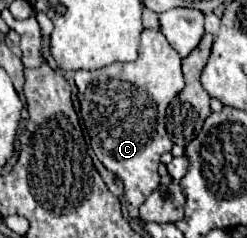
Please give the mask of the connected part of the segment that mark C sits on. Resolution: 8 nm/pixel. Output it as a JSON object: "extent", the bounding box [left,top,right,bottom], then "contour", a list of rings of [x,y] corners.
{"extent":[75,28,183,218],"contour":[[[145,28],[139,44],[139,58],[135,62],[115,62],[101,70],[77,70],[75,72],[77,98],[81,106],[83,124],[91,136],[91,148],[103,166],[115,172],[125,182],[125,204],[131,216],[137,218],[143,200],[159,186],[157,164],[163,152],[169,152],[173,142],[165,130],[165,110],[169,102],[183,90],[181,56],[169,46],[167,38],[157,28]]]}

